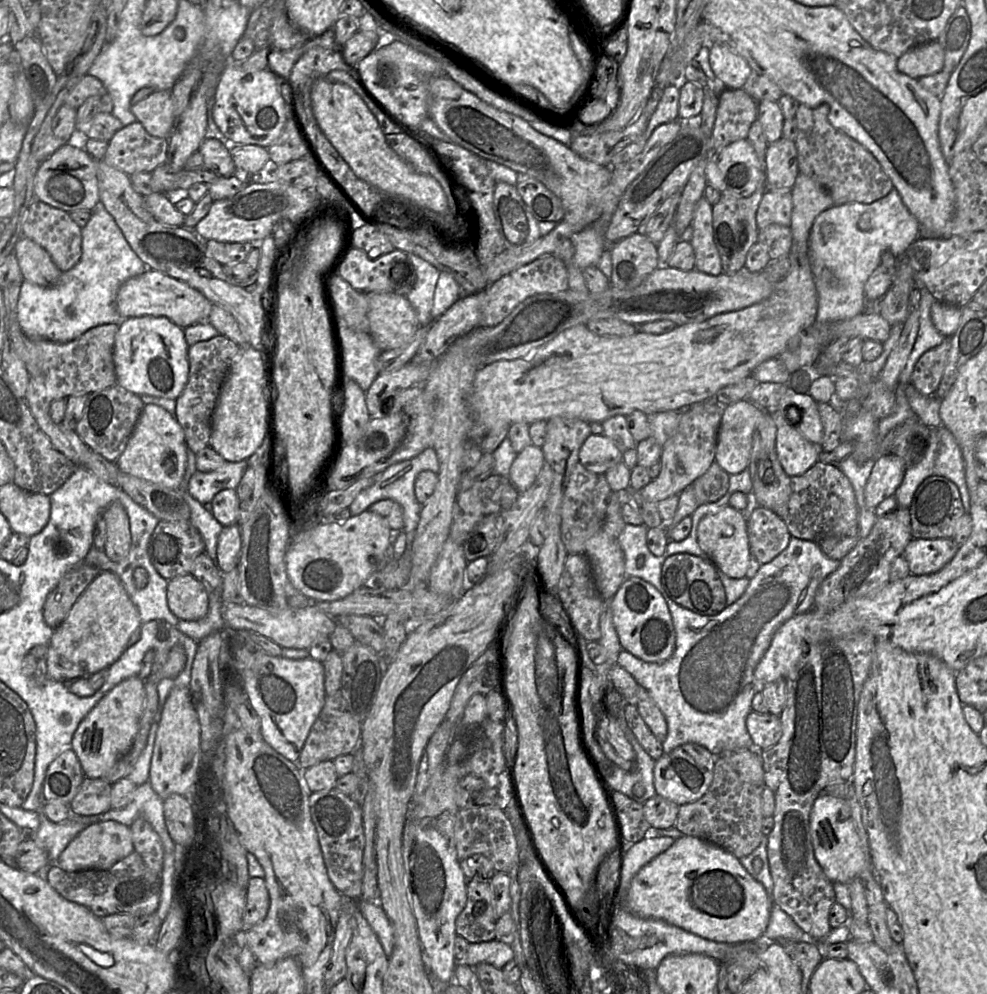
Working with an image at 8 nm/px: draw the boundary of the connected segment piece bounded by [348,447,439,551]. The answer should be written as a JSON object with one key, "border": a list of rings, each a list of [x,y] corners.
{"border":[[[432,447],[426,448],[420,454],[409,460],[404,460],[387,467],[383,472],[376,475],[375,483],[361,491],[351,505],[348,507],[352,516],[361,514],[369,510],[370,506],[380,500],[390,499],[396,501],[403,510],[404,527],[406,534],[406,544],[408,551],[412,548],[416,529],[420,521],[422,505],[418,502],[414,492],[414,484],[418,474],[429,470],[434,473],[439,471],[439,462],[435,450]]]}

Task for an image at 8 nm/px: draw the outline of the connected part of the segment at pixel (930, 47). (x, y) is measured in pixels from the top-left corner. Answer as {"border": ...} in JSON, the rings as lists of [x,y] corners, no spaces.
{"border":[[[937,41],[914,46],[897,58],[898,70],[914,79],[940,72],[943,64],[944,51]]]}

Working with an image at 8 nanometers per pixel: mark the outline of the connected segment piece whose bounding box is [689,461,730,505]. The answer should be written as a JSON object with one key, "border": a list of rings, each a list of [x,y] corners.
{"border":[[[715,461],[708,470],[695,479],[691,487],[699,505],[719,500],[728,490],[729,474]]]}

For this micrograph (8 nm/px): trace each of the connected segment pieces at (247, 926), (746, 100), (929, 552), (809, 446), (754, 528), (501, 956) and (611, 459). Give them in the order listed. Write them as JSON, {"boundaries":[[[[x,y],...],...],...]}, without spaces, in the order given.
{"boundaries":[[[[250,877],[241,931],[249,931],[263,921],[267,916],[269,906],[270,897],[265,880],[260,877]]],[[[724,89],[719,94],[719,104],[711,135],[711,149],[719,150],[741,139],[747,139],[752,123],[758,118],[758,103],[744,89]]],[[[952,538],[912,539],[902,556],[908,563],[910,574],[929,575],[945,567],[959,547]]],[[[773,409],[768,412],[777,427],[775,446],[784,472],[789,477],[804,474],[818,461],[819,445],[809,442],[790,424],[793,422],[790,409]]],[[[756,505],[747,520],[750,554],[761,565],[770,562],[788,545],[791,535],[783,519]]],[[[494,939],[487,942],[470,944],[465,958],[458,963],[465,963],[470,967],[475,967],[479,963],[485,962],[502,969],[513,958],[514,952],[511,946],[499,939]]],[[[591,434],[579,450],[579,462],[590,472],[605,474],[622,461],[623,453],[605,435]]]]}

